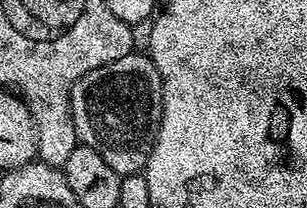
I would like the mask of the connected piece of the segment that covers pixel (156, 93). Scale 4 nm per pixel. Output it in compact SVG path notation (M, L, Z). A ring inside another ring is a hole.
M134 52L107 64L103 68L95 68L95 72L87 72L73 85L73 123L77 129L78 139L82 143L95 148L107 164L120 176L126 174L140 175L145 169L147 160L153 151L153 145L161 123L161 77L159 68L155 68L153 59L145 52Z

